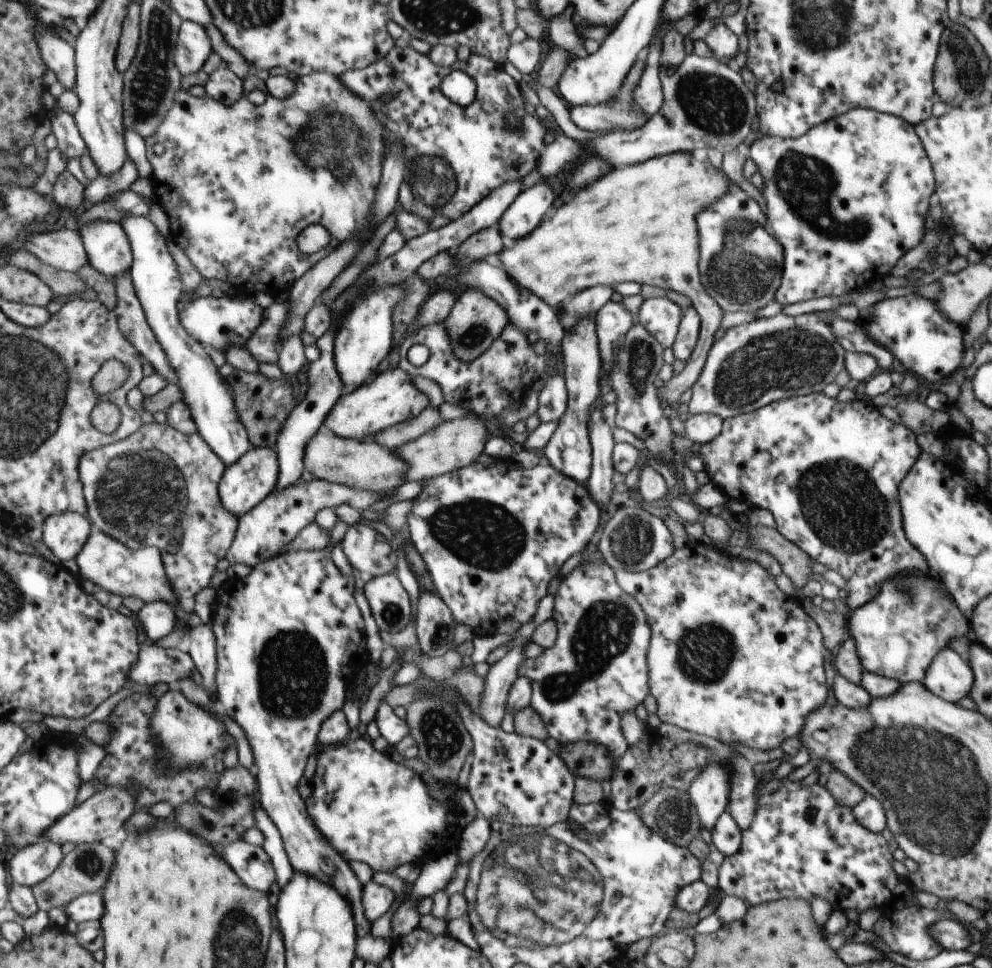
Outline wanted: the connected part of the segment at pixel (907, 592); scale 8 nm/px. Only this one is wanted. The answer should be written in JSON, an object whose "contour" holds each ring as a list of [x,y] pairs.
{"contour":[[[905,572],[888,578],[881,590],[861,610],[853,609],[847,618],[847,635],[854,640],[857,658],[863,671],[896,680],[900,684],[910,682],[922,683],[925,669],[933,657],[949,644],[951,638],[969,637],[970,626],[964,614],[961,614],[956,602],[944,589],[942,582],[925,573]]]}

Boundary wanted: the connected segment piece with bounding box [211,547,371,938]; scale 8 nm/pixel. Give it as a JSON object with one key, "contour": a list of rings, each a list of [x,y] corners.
{"contour":[[[331,548],[320,551],[308,551],[291,549],[281,552],[273,558],[266,560],[264,563],[252,567],[251,572],[242,579],[239,576],[228,576],[219,588],[215,591],[214,605],[215,615],[211,620],[211,627],[216,636],[216,647],[218,652],[218,671],[216,681],[218,684],[217,699],[221,710],[227,716],[231,716],[235,722],[238,722],[243,730],[247,733],[250,745],[252,746],[254,757],[259,768],[258,788],[262,805],[267,809],[268,815],[276,827],[281,831],[284,845],[289,855],[291,864],[297,873],[311,875],[318,878],[324,883],[334,886],[348,901],[352,904],[353,914],[356,922],[356,935],[361,938],[369,934],[371,923],[365,918],[363,902],[363,884],[356,877],[355,871],[352,869],[350,862],[339,852],[322,834],[313,822],[312,816],[309,814],[306,802],[299,794],[299,782],[305,774],[307,762],[311,755],[315,753],[317,744],[319,744],[320,732],[324,722],[328,720],[332,714],[340,711],[345,704],[345,696],[347,696],[347,688],[355,682],[355,678],[360,674],[367,664],[365,650],[365,632],[363,632],[363,618],[355,606],[353,600],[353,577],[343,575],[341,570],[337,568],[337,564],[333,562],[331,556]]]}

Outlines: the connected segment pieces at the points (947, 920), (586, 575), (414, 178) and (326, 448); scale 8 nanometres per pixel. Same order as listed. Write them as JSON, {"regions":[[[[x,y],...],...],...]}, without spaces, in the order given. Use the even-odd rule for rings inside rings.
{"regions":[[[[943,915],[931,928],[929,934],[948,951],[975,949],[963,924],[950,915]]],[[[583,561],[574,567],[558,584],[557,592],[553,595],[551,619],[553,619],[556,628],[556,637],[553,641],[553,646],[542,649],[541,654],[535,658],[523,659],[520,662],[520,666],[517,667],[516,676],[525,677],[531,683],[530,707],[542,720],[544,727],[546,728],[547,736],[556,740],[560,746],[565,745],[566,743],[574,743],[575,741],[583,740],[586,743],[597,743],[598,745],[605,747],[610,754],[614,756],[612,764],[615,766],[613,766],[613,770],[611,770],[612,775],[613,772],[615,772],[616,764],[620,759],[620,756],[628,749],[620,729],[620,716],[623,712],[633,711],[639,702],[643,702],[643,698],[645,698],[647,692],[649,692],[649,690],[647,690],[648,665],[646,662],[647,644],[649,644],[649,626],[647,626],[644,612],[641,610],[639,604],[633,600],[633,597],[628,595],[619,585],[619,581],[615,577],[612,567],[604,561],[599,561],[598,563],[593,563],[589,566],[587,561]]],[[[393,47],[387,56],[372,62],[365,68],[349,71],[340,76],[341,82],[367,106],[368,114],[383,124],[383,142],[385,150],[391,143],[402,146],[402,162],[407,166],[407,174],[398,188],[398,205],[409,214],[431,221],[437,213],[451,221],[468,212],[473,205],[481,201],[491,190],[506,182],[521,180],[533,170],[533,164],[541,152],[541,140],[545,128],[539,117],[531,118],[531,136],[523,130],[508,131],[504,125],[504,116],[513,113],[520,126],[524,125],[523,100],[519,93],[518,83],[509,77],[502,66],[483,55],[471,53],[467,61],[456,60],[451,66],[440,67],[431,62],[427,55],[417,53],[411,47],[403,49]],[[453,71],[465,71],[476,84],[475,98],[467,106],[451,102],[440,90],[439,83],[444,76]],[[379,95],[389,95],[388,103],[379,103]]],[[[326,429],[319,431],[310,440],[304,465],[314,477],[374,493],[391,493],[396,490],[404,483],[403,478],[408,469],[406,462],[397,453],[384,450],[376,442],[348,439]]]]}

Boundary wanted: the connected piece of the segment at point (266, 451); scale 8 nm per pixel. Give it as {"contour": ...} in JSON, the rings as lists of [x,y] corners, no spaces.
{"contour":[[[252,447],[234,465],[229,465],[220,482],[220,495],[223,504],[239,518],[251,513],[271,493],[278,488],[280,481],[280,458],[271,447]]]}

